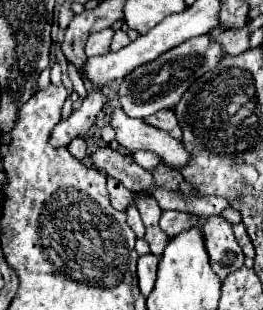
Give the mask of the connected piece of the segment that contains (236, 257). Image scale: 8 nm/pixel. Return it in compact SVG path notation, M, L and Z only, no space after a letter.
M212 215L206 219L202 231L206 237L206 249L210 255L212 269L218 273L220 279L228 277L232 271L244 265L244 253L236 237L232 237L230 221L224 221L224 217L220 215Z

